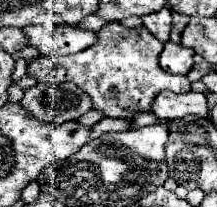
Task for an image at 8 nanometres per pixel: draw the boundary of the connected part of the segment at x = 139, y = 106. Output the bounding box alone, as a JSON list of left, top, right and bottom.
[27,22,191,123]

